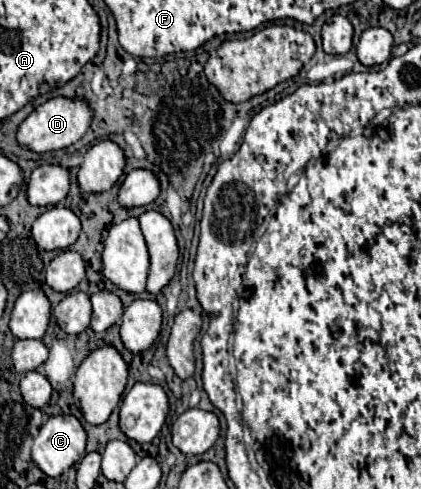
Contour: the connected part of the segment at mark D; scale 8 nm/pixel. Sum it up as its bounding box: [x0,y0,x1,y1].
[17,97,91,153]

